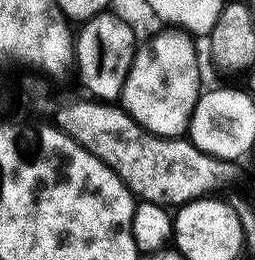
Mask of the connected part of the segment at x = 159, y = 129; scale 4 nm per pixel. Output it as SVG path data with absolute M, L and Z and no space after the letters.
M164 30L149 44L141 43L130 66L130 74L120 91L119 103L134 122L155 136L180 138L187 133L194 114L200 86L200 60L196 57L197 41L183 30Z

